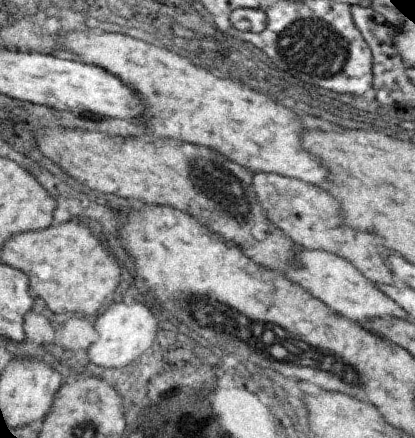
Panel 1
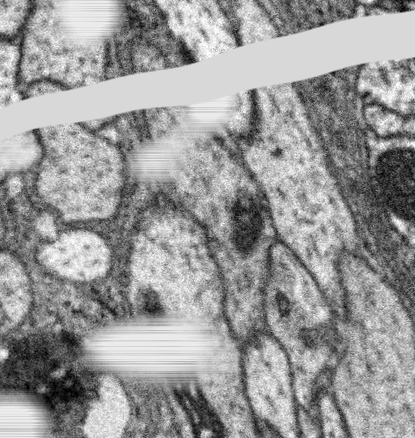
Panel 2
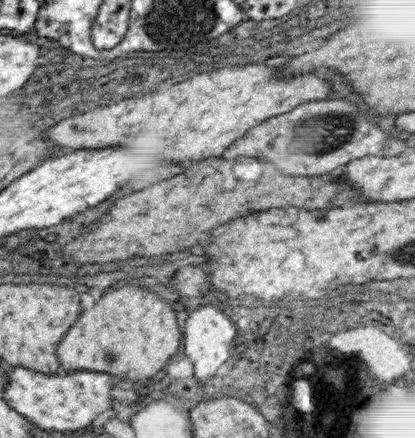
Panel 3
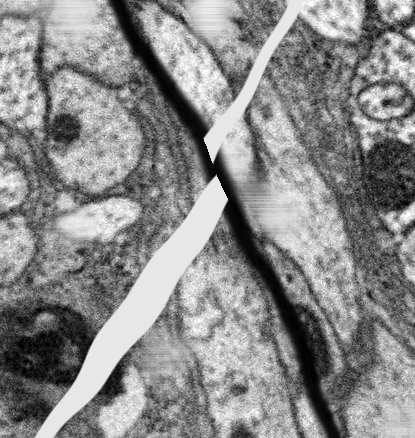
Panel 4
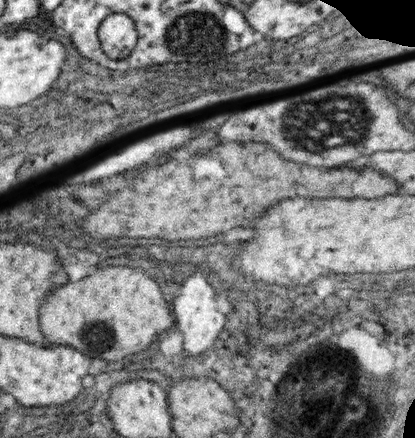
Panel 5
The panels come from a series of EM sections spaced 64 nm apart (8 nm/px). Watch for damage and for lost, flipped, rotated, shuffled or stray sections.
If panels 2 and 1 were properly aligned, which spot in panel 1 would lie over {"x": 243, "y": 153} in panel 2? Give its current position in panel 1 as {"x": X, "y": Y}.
{"x": 170, "y": 133}

